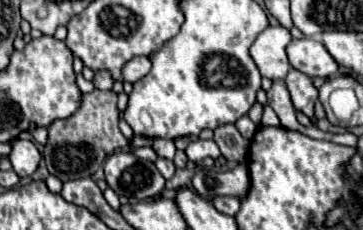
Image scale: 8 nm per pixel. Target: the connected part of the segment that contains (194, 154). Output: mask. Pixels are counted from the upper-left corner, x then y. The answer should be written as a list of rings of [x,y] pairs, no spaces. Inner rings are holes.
[[[195,140],[195,142],[191,142],[187,146],[185,154],[187,154],[187,158],[191,162],[199,162],[199,160],[205,160],[205,158],[215,160],[215,158],[221,156],[221,152],[219,152],[219,148],[217,148],[217,144],[213,140]]]

